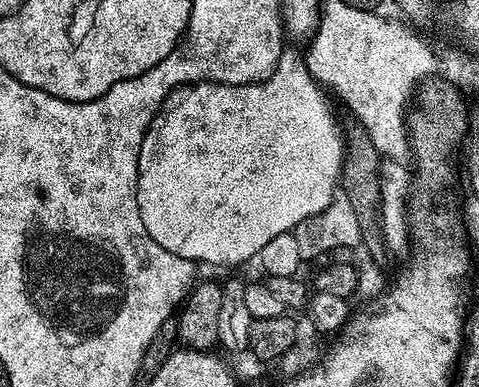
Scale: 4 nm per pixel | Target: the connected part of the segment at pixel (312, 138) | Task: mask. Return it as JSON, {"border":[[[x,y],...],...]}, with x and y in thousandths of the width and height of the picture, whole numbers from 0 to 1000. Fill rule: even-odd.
{"border":[[[597,155],[580,168],[578,181],[555,209],[534,209],[528,220],[451,220],[445,209],[424,209],[418,220],[388,227],[359,243],[357,258],[342,274],[340,289],[322,302],[303,341],[303,357],[290,390],[290,432],[286,434],[286,522],[290,556],[299,566],[299,587],[307,587],[307,607],[332,628],[357,659],[374,659],[374,669],[390,669],[405,680],[422,674],[428,685],[503,685],[509,674],[534,667],[574,618],[574,607],[610,602],[624,576],[676,545],[695,512],[706,506],[712,475],[712,434],[720,421],[722,357],[712,354],[712,323],[687,274],[681,233],[653,207],[635,155]]]}

